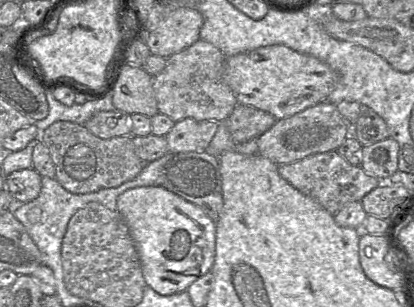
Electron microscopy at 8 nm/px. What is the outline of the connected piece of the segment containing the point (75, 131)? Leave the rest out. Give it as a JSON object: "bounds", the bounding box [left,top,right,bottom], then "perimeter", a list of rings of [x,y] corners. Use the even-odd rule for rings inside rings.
{"bounds":[41,121,146,194],"perimeter":[[[56,121],[41,132],[42,142],[49,149],[55,166],[55,179],[73,194],[87,194],[106,188],[115,188],[133,180],[146,163],[136,154],[132,136],[101,139],[83,125]]]}

